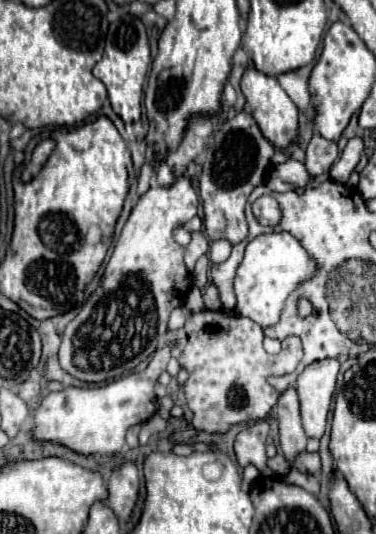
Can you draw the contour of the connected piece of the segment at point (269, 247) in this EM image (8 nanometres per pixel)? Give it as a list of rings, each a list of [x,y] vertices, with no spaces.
[[[264,233],[252,239],[246,247],[244,261],[240,263],[234,279],[234,291],[238,297],[236,313],[256,321],[262,329],[276,325],[284,309],[286,297],[302,283],[316,275],[318,263],[314,257],[294,239],[290,233]]]

